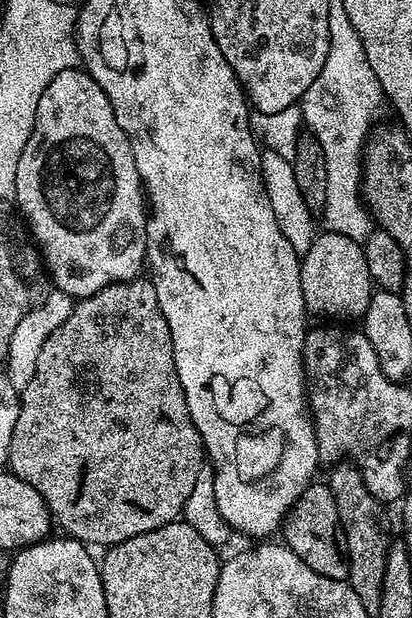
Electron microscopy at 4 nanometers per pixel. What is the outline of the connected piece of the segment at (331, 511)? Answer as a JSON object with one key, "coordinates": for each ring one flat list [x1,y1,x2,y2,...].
{"coordinates":[[311,484,297,504,291,508,280,534,281,537,286,537,283,538,285,546,296,552,296,556,300,556,300,560,304,560,304,564,308,564,312,572,320,572,320,576,344,582,350,576,350,559,344,549,342,520,329,485,318,485]]}

